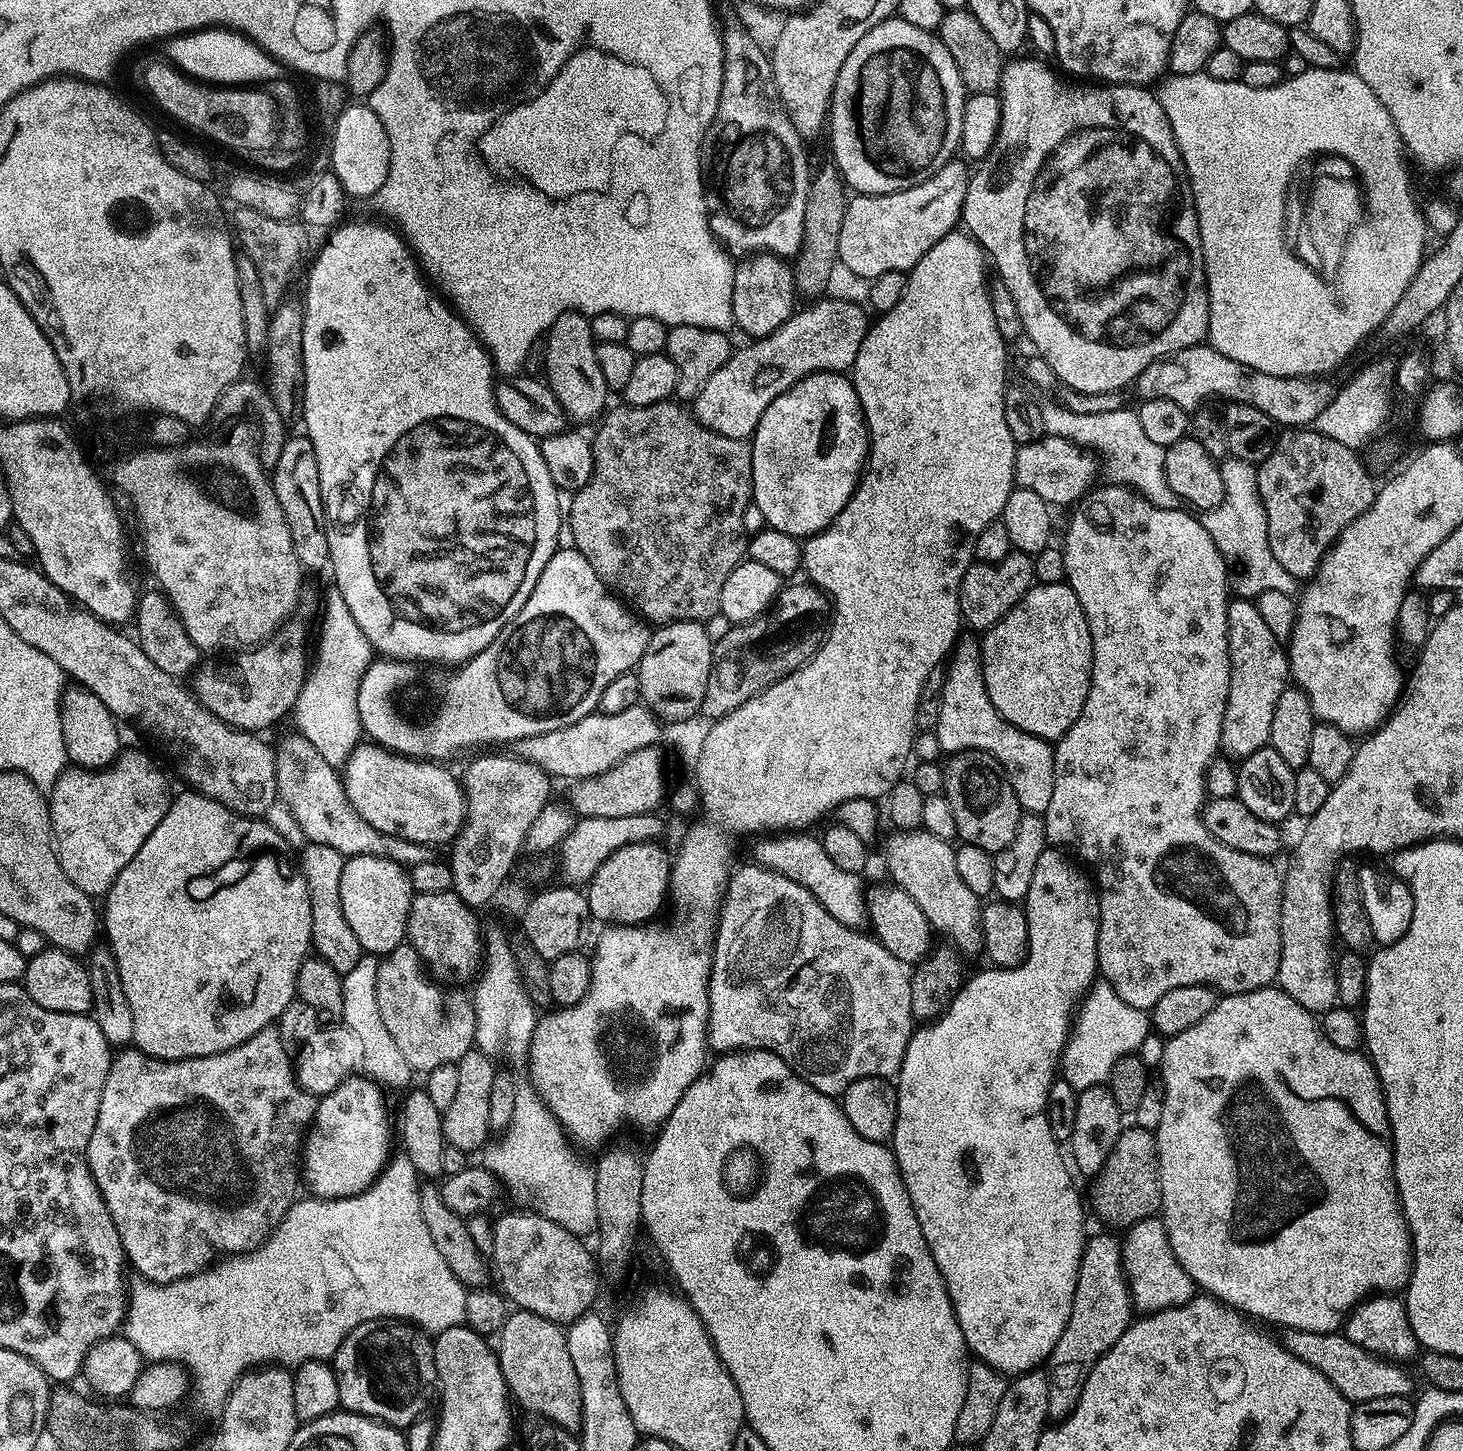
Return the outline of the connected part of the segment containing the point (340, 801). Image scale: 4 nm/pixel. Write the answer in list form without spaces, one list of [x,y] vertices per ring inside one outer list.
[[[284,736],[274,744],[276,767],[276,794],[279,803],[288,807],[290,814],[302,826],[302,834],[308,844],[321,844],[338,850],[345,858],[350,856],[385,856],[396,864],[411,866],[433,859],[429,845],[400,840],[396,836],[385,836],[374,830],[366,818],[354,810],[344,792],[341,773],[333,764],[326,762],[318,750],[304,736]]]

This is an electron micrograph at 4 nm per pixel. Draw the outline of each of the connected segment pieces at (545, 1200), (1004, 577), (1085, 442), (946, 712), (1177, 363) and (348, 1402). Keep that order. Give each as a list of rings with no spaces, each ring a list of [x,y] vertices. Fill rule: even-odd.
[[[521,1090],[518,1094],[518,1098],[514,1098],[514,1114],[510,1117],[510,1122],[503,1129],[504,1137],[495,1144],[495,1142],[489,1143],[486,1148],[486,1153],[488,1152],[488,1161],[486,1161],[486,1167],[493,1176],[496,1177],[497,1181],[501,1185],[504,1184],[508,1187],[508,1192],[517,1200],[519,1207],[524,1210],[531,1210],[535,1215],[545,1216],[550,1218],[550,1222],[558,1222],[558,1226],[562,1226],[562,1230],[566,1230],[570,1234],[579,1236],[581,1238],[588,1238],[588,1235],[593,1235],[596,1232],[596,1223],[598,1222],[598,1201],[594,1198],[594,1182],[596,1181],[595,1171],[591,1167],[588,1168],[584,1164],[579,1164],[576,1161],[576,1156],[572,1153],[571,1148],[568,1146],[570,1144],[569,1137],[566,1135],[563,1128],[561,1128],[560,1123],[554,1118],[548,1105],[536,1095],[535,1092],[531,1090]]]
[[[1012,551],[1002,562],[981,564],[974,562],[966,570],[960,583],[960,614],[965,625],[979,630],[993,628],[1034,586],[1036,575],[1033,557],[1027,552]]]
[[[1060,404],[1040,405],[1044,431],[1049,436],[1066,438],[1091,450],[1102,461],[1102,472],[1113,484],[1131,488],[1133,492],[1149,500],[1159,508],[1171,508],[1174,497],[1170,482],[1166,482],[1164,469],[1164,448],[1157,446],[1142,430],[1138,414],[1131,407],[1112,408],[1109,412],[1075,412],[1072,408],[1063,408]]]
[[[972,634],[961,635],[956,641],[946,664],[942,710],[934,729],[941,753],[951,754],[967,748],[990,753],[998,758],[1008,775],[1021,809],[1028,814],[1043,814],[1054,794],[1053,745],[1034,734],[1026,734],[1026,730],[1018,730],[1018,726],[1006,722],[1006,718],[994,710],[994,702],[990,702],[990,694],[986,694],[986,682],[982,678],[980,640],[968,635]]]
[[[1205,342],[1195,344],[1173,356],[1163,360],[1150,362],[1146,370],[1134,382],[1134,389],[1141,401],[1150,398],[1170,398],[1170,402],[1178,402],[1178,406],[1195,410],[1211,396],[1221,396],[1221,401],[1235,404],[1252,404],[1262,414],[1272,419],[1273,425],[1298,428],[1308,426],[1318,418],[1318,414],[1333,402],[1337,385],[1332,385],[1328,378],[1318,376],[1279,376],[1278,374],[1262,374],[1250,366],[1242,366],[1242,362],[1234,362],[1234,358],[1226,358],[1217,348]]]
[[[371,1320],[350,1330],[330,1361],[338,1384],[340,1408],[407,1429],[407,1424],[414,1423],[427,1410],[432,1395],[438,1392],[432,1346],[429,1333],[407,1322]]]

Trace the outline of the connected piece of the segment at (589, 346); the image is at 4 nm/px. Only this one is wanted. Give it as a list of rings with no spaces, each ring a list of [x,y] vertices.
[[[564,312],[548,329],[547,340],[548,349],[544,352],[544,372],[548,375],[546,384],[557,396],[569,421],[595,421],[605,411],[610,393],[606,378],[602,378],[602,370],[598,370],[597,343],[592,339],[589,317],[581,312]]]

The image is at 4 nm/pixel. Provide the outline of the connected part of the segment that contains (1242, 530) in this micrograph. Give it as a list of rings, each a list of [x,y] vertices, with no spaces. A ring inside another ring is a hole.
[[[1228,458],[1220,464],[1220,473],[1224,483],[1224,500],[1216,508],[1209,508],[1203,513],[1204,528],[1214,538],[1214,546],[1224,555],[1230,565],[1230,588],[1237,597],[1257,598],[1266,590],[1280,590],[1292,596],[1297,591],[1298,580],[1278,563],[1278,558],[1270,554],[1270,542],[1266,534],[1266,510],[1262,506],[1262,498],[1258,494],[1257,465],[1247,464],[1245,460]]]

